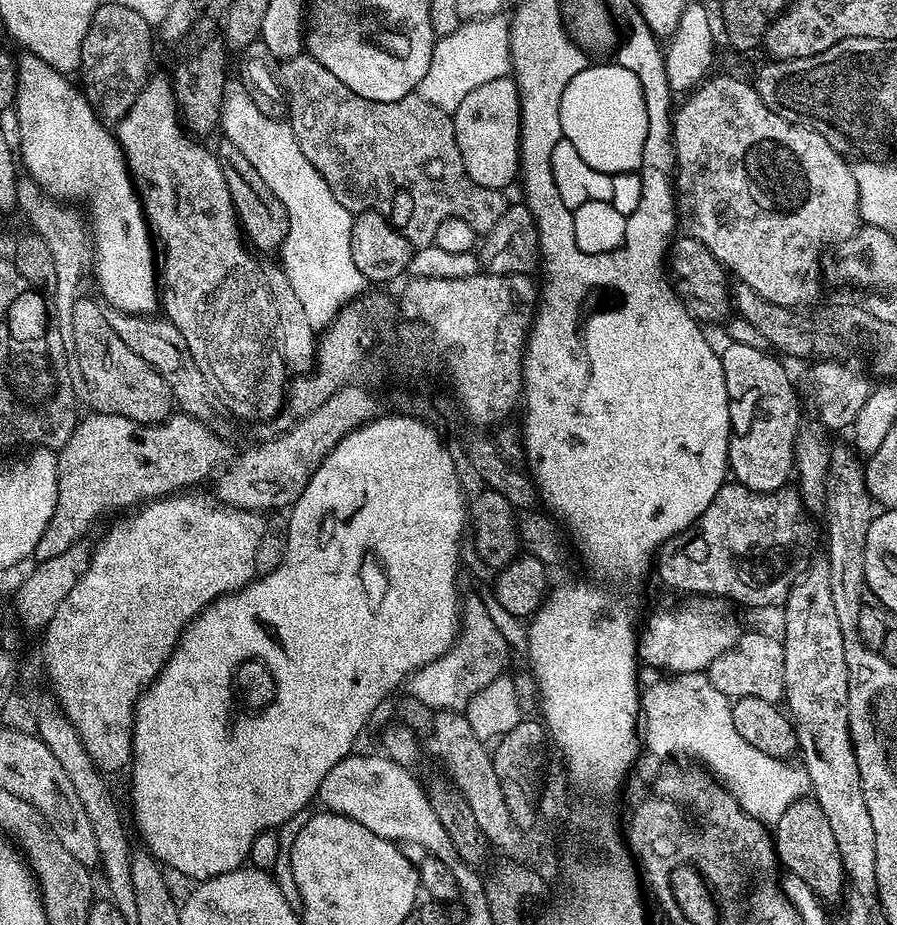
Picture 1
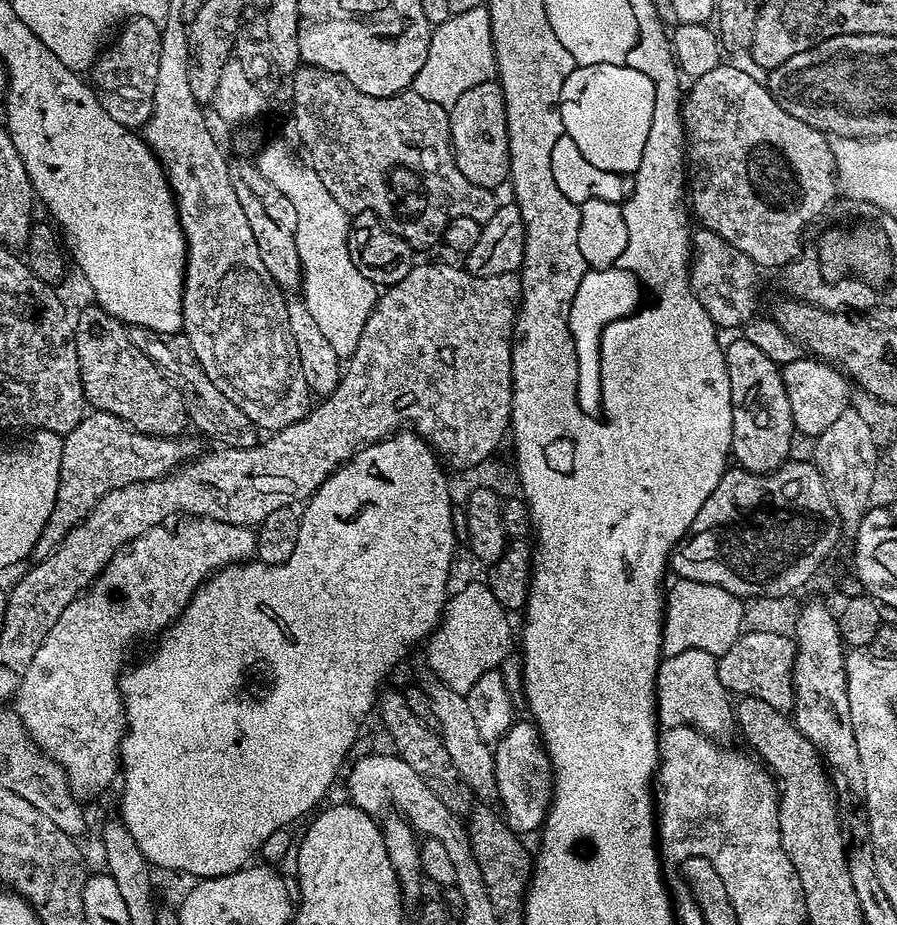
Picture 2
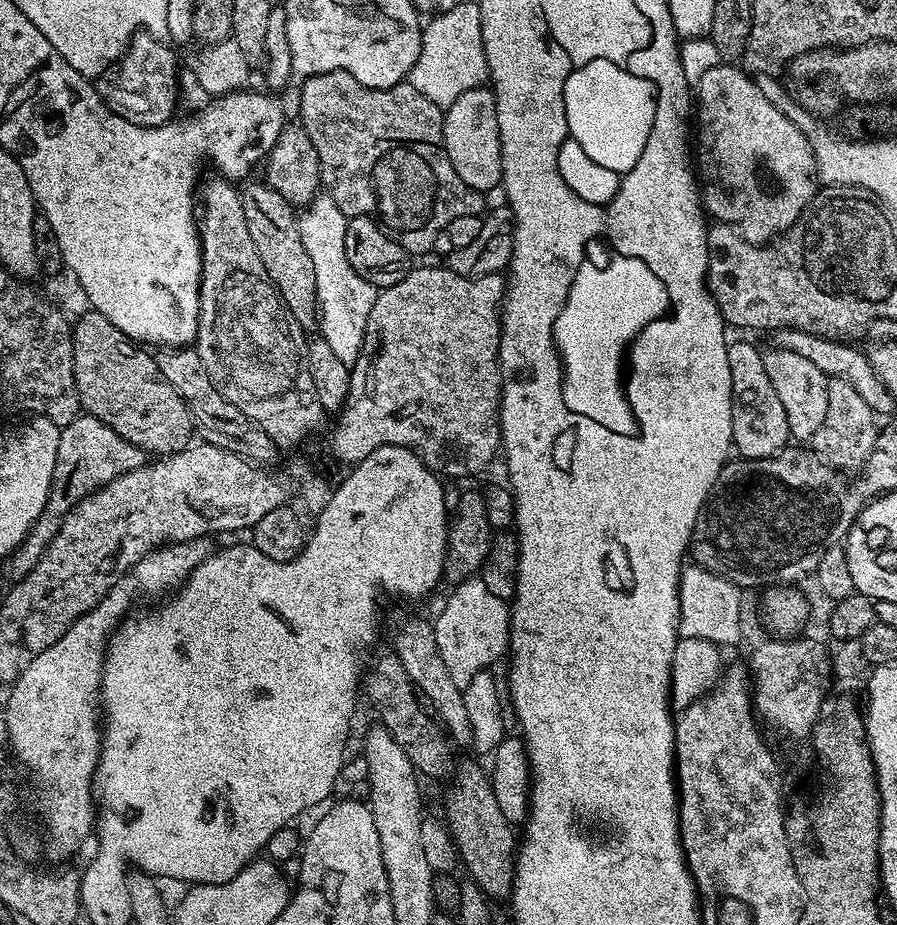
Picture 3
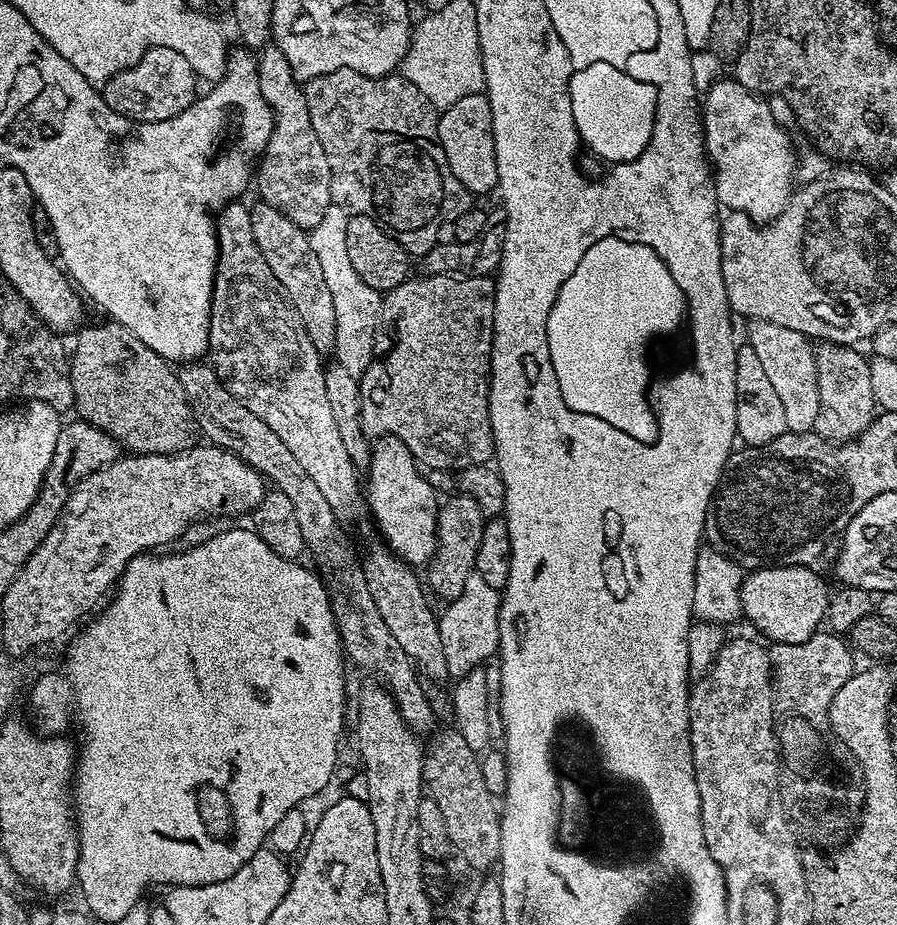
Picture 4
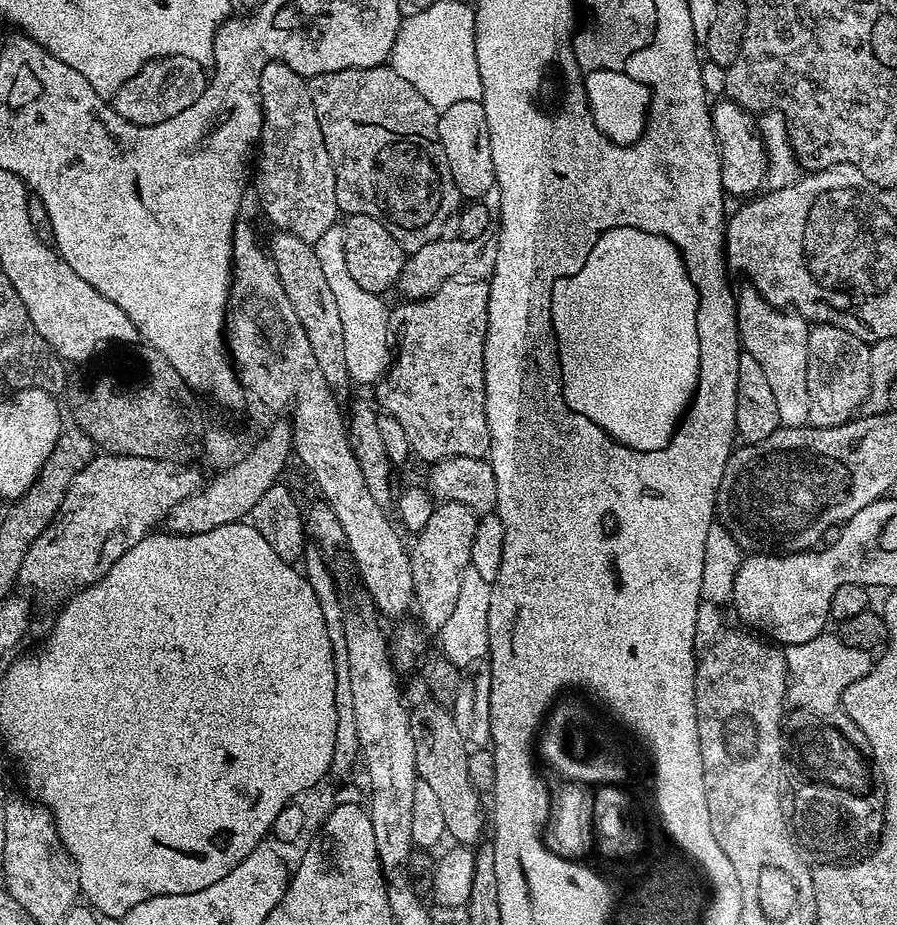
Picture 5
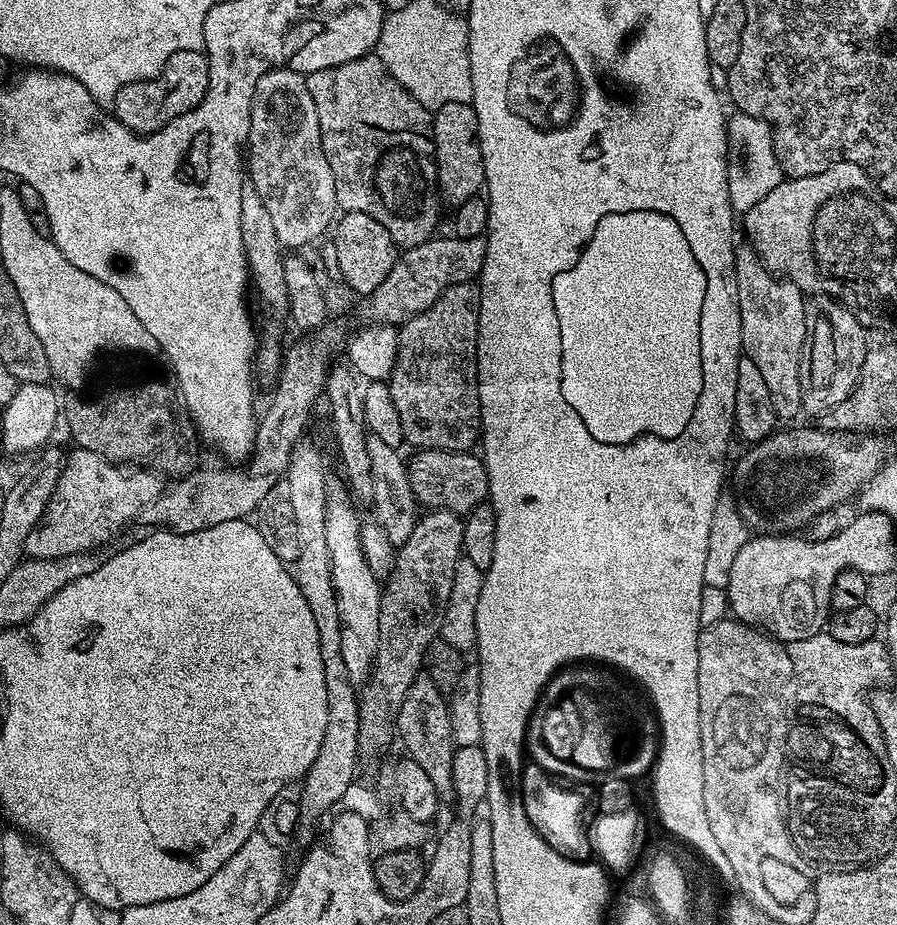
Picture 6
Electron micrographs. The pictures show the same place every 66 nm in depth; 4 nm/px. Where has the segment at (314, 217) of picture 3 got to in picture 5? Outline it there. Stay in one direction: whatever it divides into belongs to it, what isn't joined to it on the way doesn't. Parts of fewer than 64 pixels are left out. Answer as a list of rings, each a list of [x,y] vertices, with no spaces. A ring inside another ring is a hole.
[[[333,226],[318,238],[314,245],[318,254],[318,263],[326,277],[326,283],[330,286],[330,291],[334,293],[334,302],[338,305],[338,314],[342,317],[342,339],[346,342],[346,370],[350,374],[353,385],[369,384],[375,385],[384,379],[385,372],[390,367],[390,348],[388,352],[388,316],[390,320],[390,308],[384,305],[383,295],[362,290],[354,278],[350,278],[350,270],[346,270],[346,248],[344,246],[344,229],[340,226]]]

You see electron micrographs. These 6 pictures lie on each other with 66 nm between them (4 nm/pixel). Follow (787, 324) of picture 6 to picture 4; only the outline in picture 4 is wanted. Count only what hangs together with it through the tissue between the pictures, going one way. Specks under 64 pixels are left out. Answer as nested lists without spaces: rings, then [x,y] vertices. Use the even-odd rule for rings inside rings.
[[[754,320],[747,325],[746,343],[760,359],[765,374],[774,385],[774,391],[782,402],[782,410],[786,414],[786,426],[789,432],[810,432],[815,429],[818,418],[818,370],[816,354],[809,337],[798,330],[788,330],[786,326],[778,326],[775,322]]]

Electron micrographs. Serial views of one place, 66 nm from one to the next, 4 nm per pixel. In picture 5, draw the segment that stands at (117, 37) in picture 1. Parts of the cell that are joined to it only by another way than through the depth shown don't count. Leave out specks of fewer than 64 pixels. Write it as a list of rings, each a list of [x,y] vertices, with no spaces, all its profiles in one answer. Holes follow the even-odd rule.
[[[163,56],[161,60],[152,60],[142,66],[134,78],[127,80],[117,90],[110,103],[118,115],[126,118],[126,122],[138,126],[154,126],[158,122],[166,122],[166,118],[174,118],[174,114],[182,114],[186,106],[194,106],[194,102],[202,98],[208,82],[205,65],[199,64],[194,58]]]

